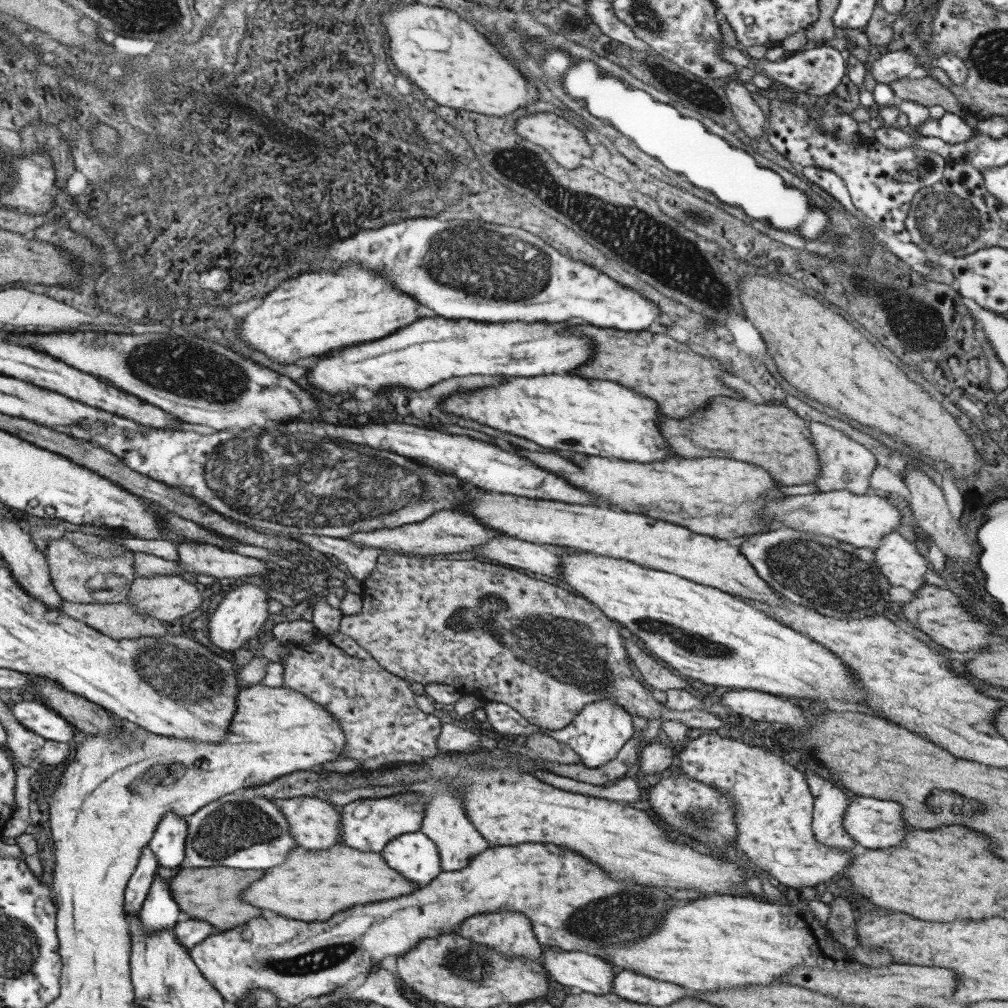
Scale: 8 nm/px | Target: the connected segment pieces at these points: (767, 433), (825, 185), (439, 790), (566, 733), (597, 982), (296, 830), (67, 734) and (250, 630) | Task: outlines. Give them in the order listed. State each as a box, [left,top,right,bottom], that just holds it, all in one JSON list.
[[660,398,820,486],[800,166,857,216],[417,780,488,872],[540,698,634,768],[542,946,615,995],[275,797,342,850],[12,701,74,743],[208,584,270,656]]

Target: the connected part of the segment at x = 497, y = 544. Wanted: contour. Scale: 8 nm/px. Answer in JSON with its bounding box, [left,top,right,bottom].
[471,537,562,579]

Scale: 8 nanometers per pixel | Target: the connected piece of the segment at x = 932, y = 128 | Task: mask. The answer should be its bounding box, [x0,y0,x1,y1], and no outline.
[912,112,978,144]

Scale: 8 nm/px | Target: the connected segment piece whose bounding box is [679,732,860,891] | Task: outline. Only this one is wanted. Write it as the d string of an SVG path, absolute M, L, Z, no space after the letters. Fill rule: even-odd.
M720 732L690 740L679 757L685 775L714 785L736 801L736 848L748 858L750 866L760 868L791 891L830 880L834 874L844 872L852 854L860 854L858 850L844 852L828 848L814 838L811 828L814 799L808 781L773 752L745 743L740 736L727 737Z

